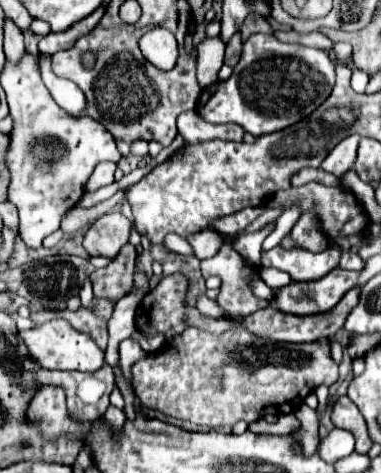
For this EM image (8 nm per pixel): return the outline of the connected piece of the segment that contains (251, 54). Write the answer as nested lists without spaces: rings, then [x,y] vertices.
[[[251,34],[243,44],[241,60],[233,68],[231,78],[223,80],[223,82],[219,80],[219,82],[213,82],[211,86],[207,86],[201,92],[197,112],[205,122],[211,122],[211,124],[233,122],[257,138],[263,134],[283,130],[283,128],[303,120],[305,116],[309,116],[313,110],[317,110],[327,100],[327,96],[333,90],[333,84],[335,84],[335,66],[331,64],[325,50],[281,42],[273,34]]]

